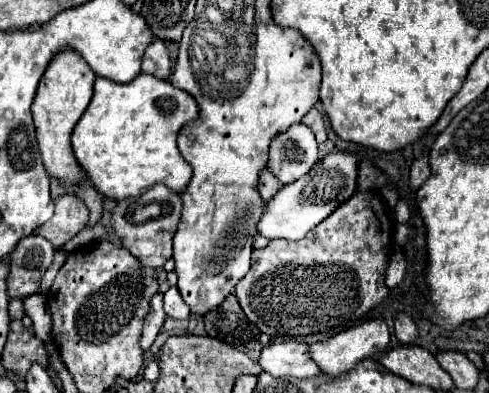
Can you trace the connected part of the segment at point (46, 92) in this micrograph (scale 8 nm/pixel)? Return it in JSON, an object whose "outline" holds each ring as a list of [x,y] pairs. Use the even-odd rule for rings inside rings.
{"outline":[[[63,51],[55,55],[53,61],[49,63],[39,83],[33,107],[31,107],[33,121],[37,127],[37,143],[39,143],[39,151],[43,157],[43,165],[49,177],[57,179],[59,183],[67,187],[77,187],[89,181],[89,175],[77,163],[75,153],[71,149],[71,133],[93,97],[93,81],[95,81],[95,73],[91,73],[89,65],[79,57],[79,53]]]}

